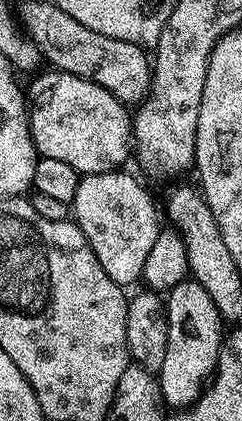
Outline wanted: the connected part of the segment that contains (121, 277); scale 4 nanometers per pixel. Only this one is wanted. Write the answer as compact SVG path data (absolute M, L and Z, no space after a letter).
M127 170L83 176L79 181L73 201L73 219L85 234L89 246L93 246L101 270L121 286L138 285L142 281L147 255L161 230L159 216L161 220L160 209L159 212L155 209L150 194Z

